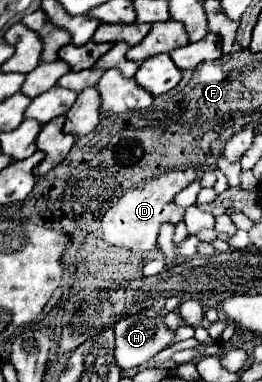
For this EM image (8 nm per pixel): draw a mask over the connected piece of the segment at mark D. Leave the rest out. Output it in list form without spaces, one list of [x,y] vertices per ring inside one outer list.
[[[174,170],[168,174],[162,174],[150,182],[146,182],[140,188],[134,188],[126,192],[116,206],[112,206],[104,218],[102,218],[102,232],[104,232],[104,242],[120,248],[128,248],[132,252],[150,252],[156,248],[158,232],[162,224],[172,224],[176,226],[178,222],[184,220],[184,208],[174,204],[174,196],[184,190],[188,184],[196,180],[196,170]]]

